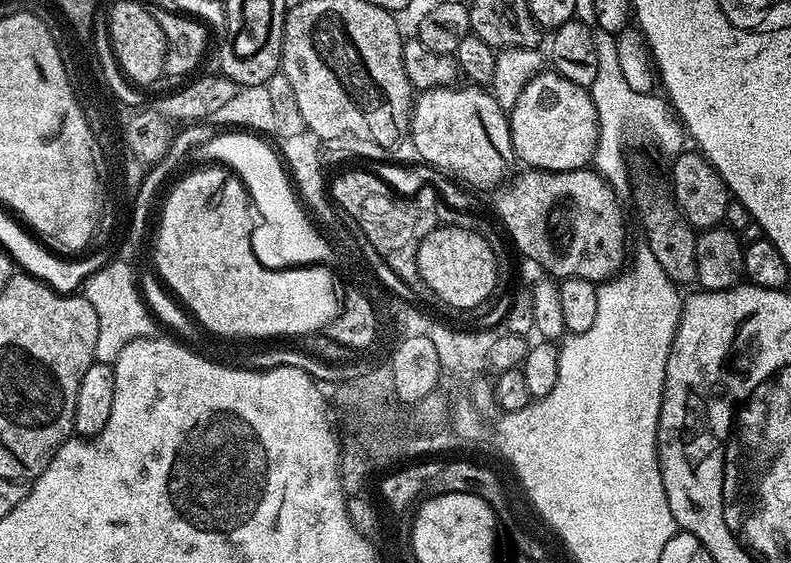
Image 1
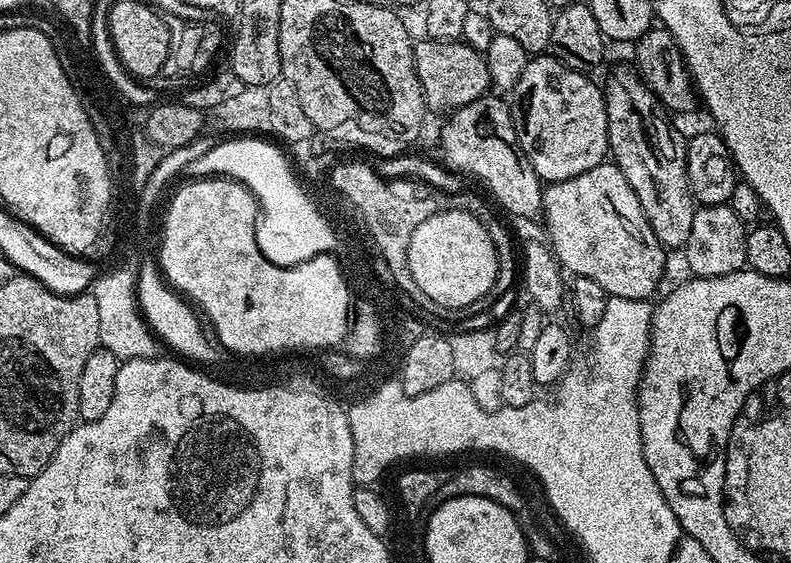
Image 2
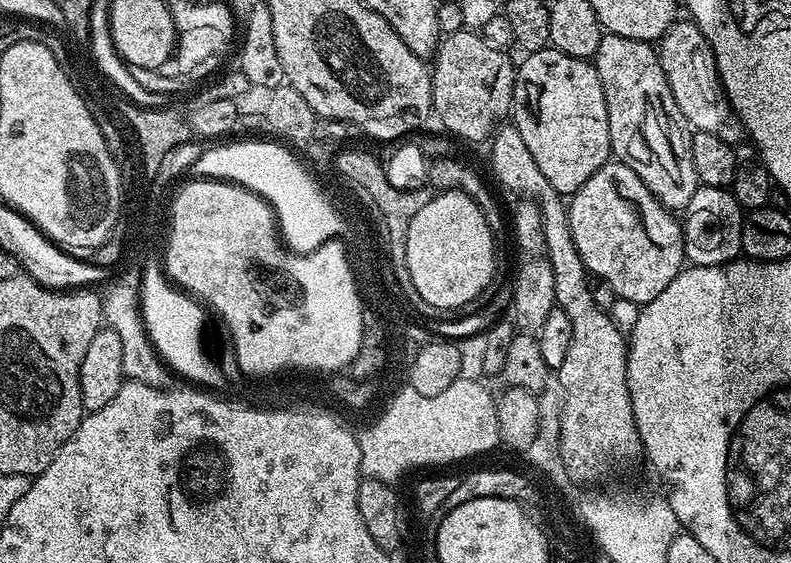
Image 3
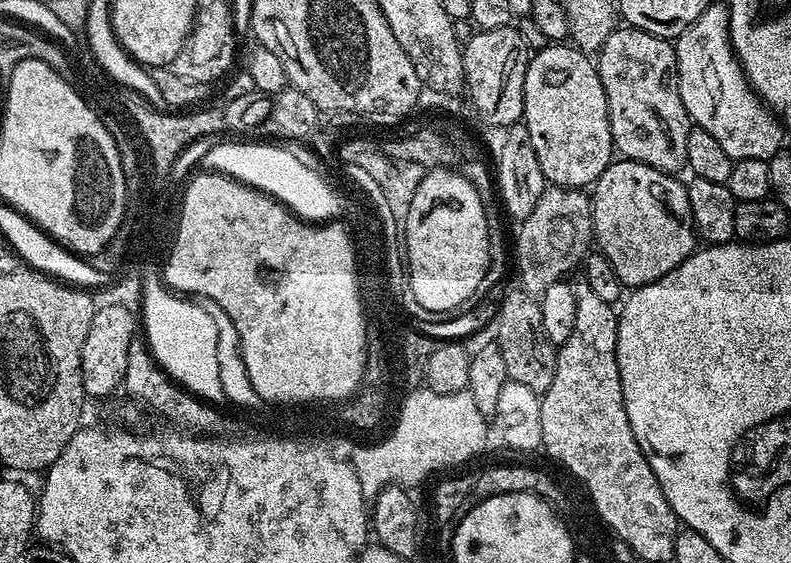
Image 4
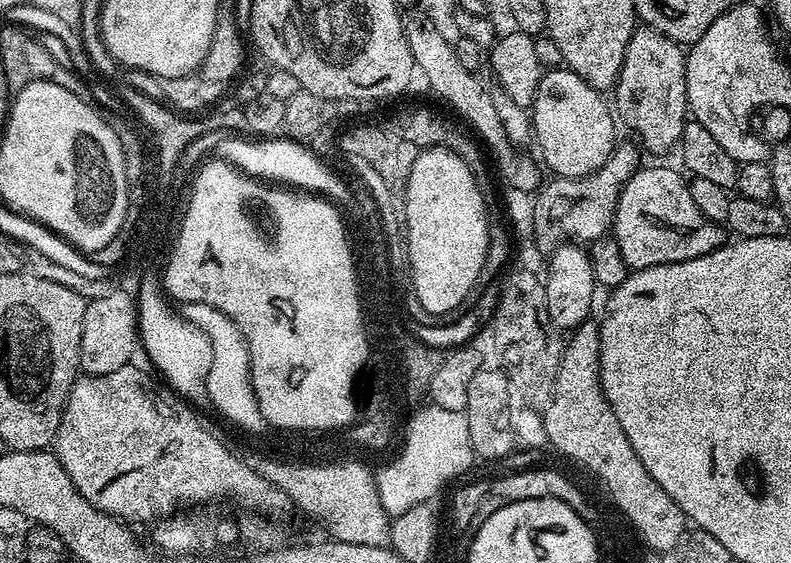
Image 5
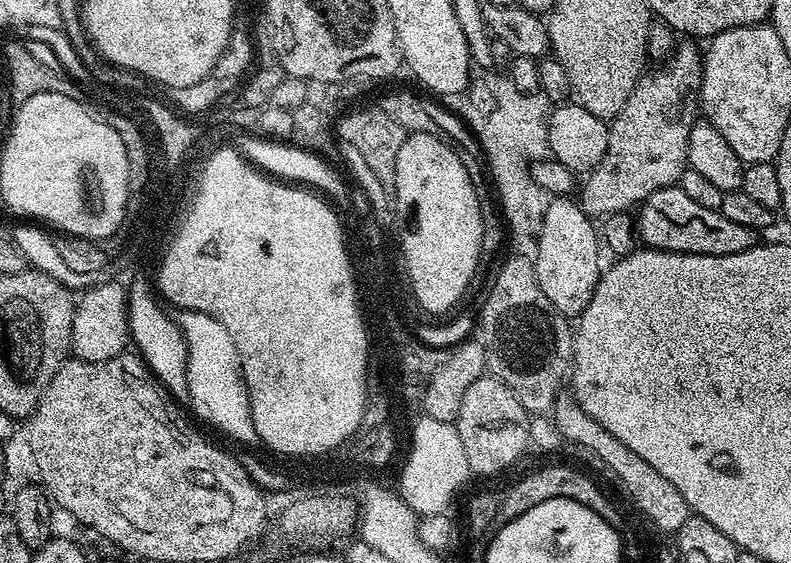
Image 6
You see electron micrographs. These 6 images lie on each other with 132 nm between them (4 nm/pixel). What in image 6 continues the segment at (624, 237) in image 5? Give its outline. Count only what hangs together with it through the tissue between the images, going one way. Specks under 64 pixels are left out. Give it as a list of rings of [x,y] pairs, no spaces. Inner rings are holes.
[[[678,186],[654,190],[654,194],[647,196],[635,213],[634,227],[641,245],[663,252],[725,256],[742,254],[742,250],[755,248],[758,243],[753,229],[730,222],[730,218],[717,209],[698,206],[698,202],[690,199]]]

